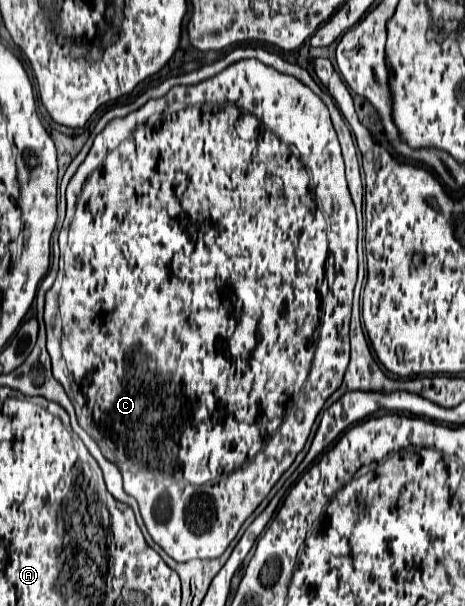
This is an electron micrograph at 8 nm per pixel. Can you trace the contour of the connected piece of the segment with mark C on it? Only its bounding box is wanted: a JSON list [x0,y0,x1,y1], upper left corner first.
[44,59,358,563]

